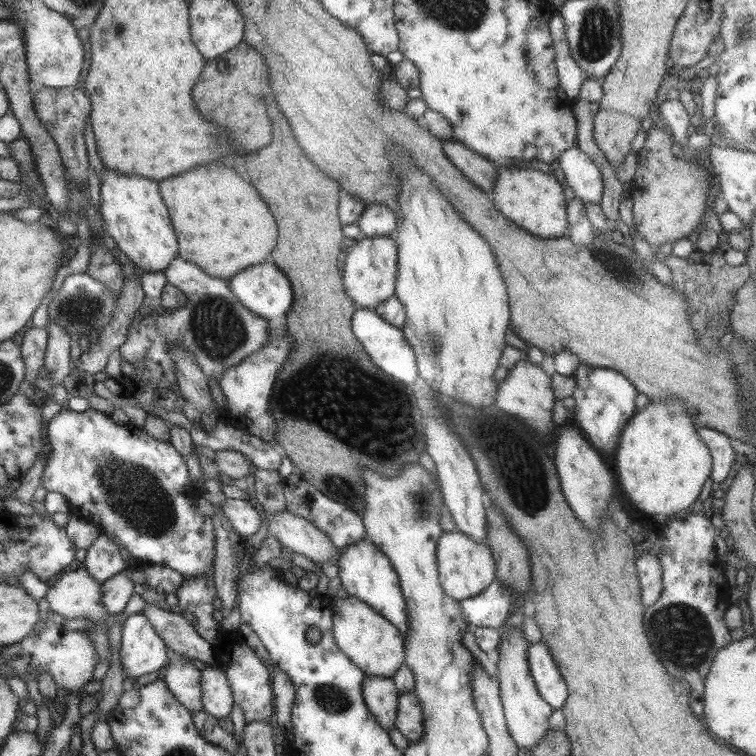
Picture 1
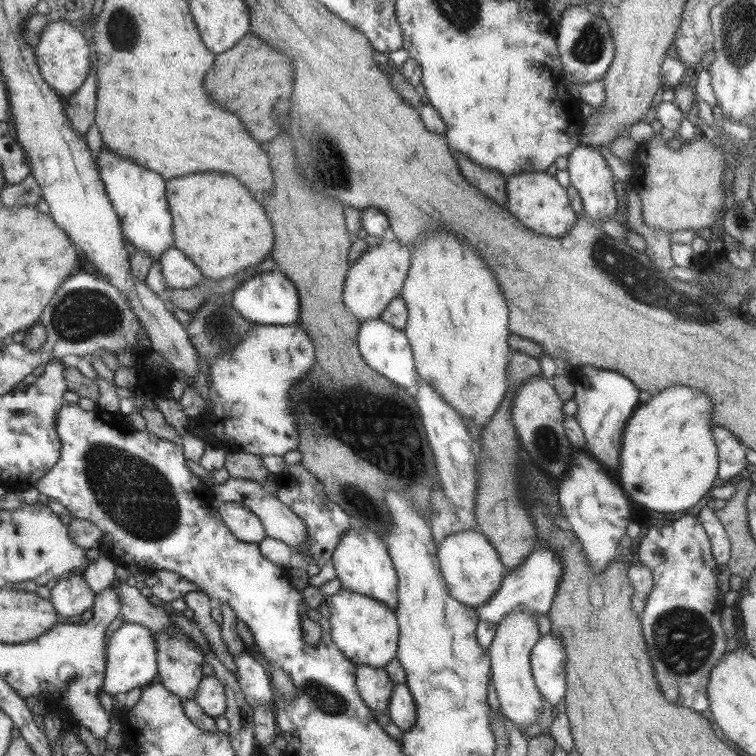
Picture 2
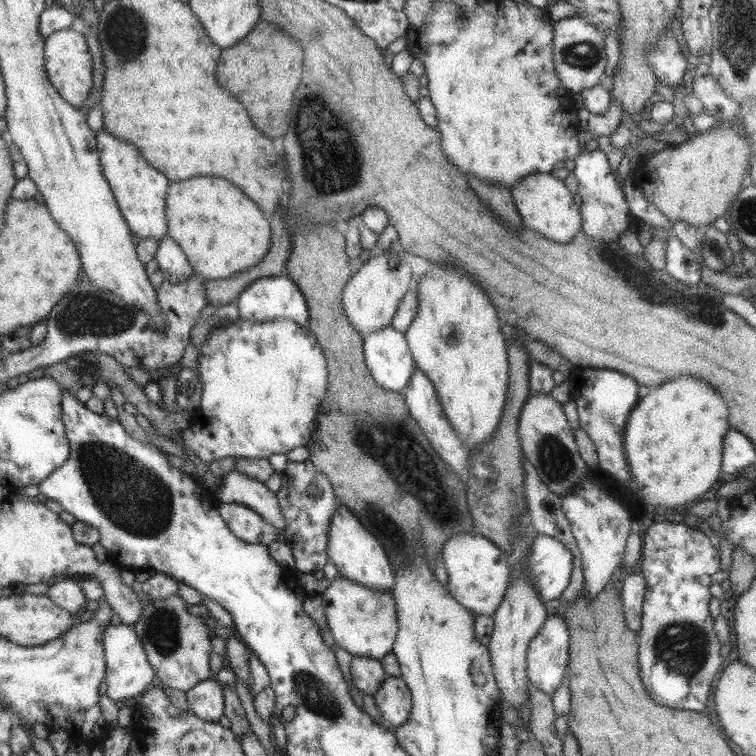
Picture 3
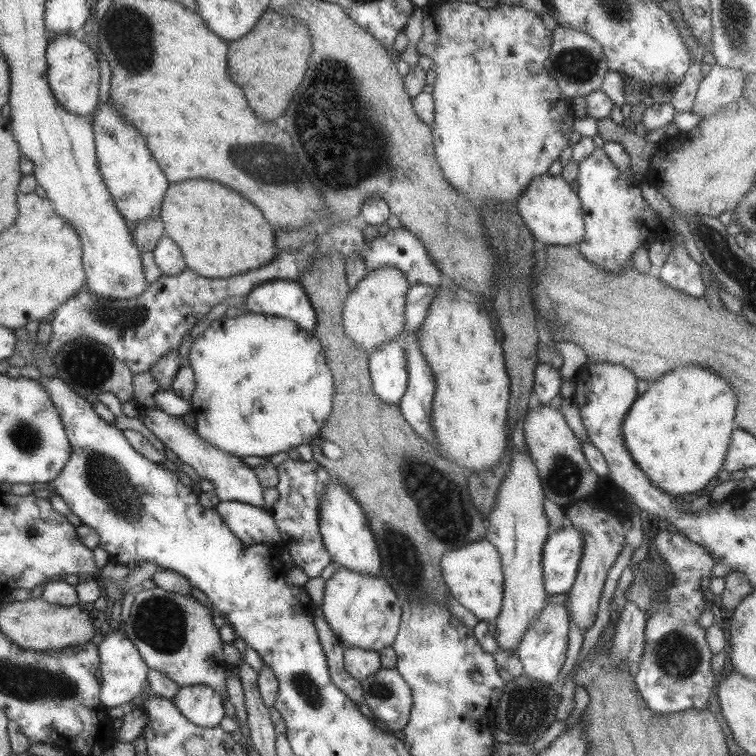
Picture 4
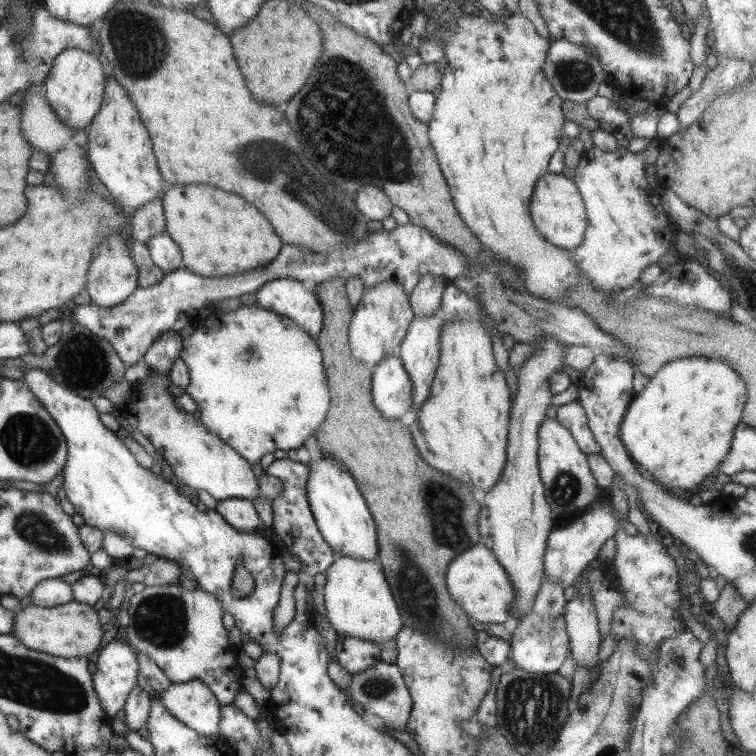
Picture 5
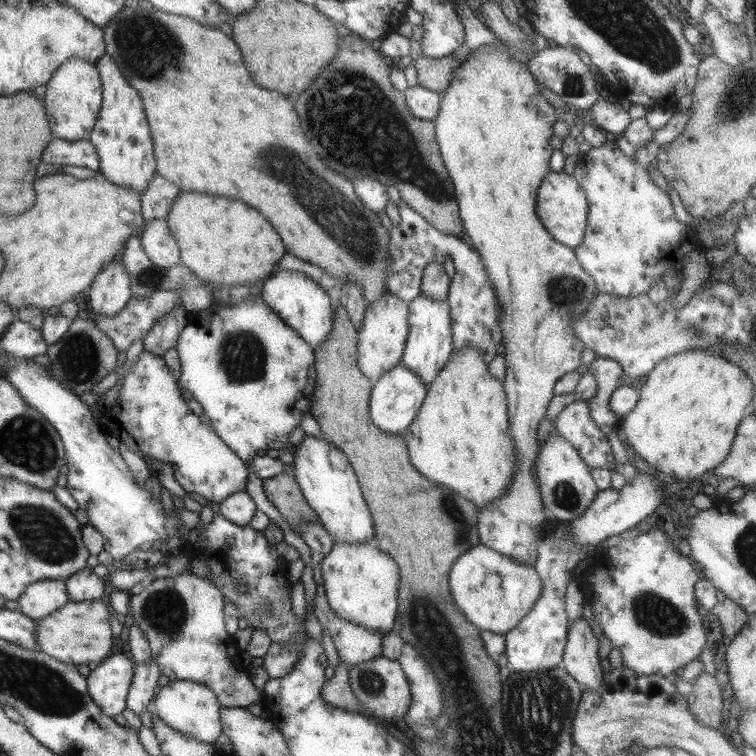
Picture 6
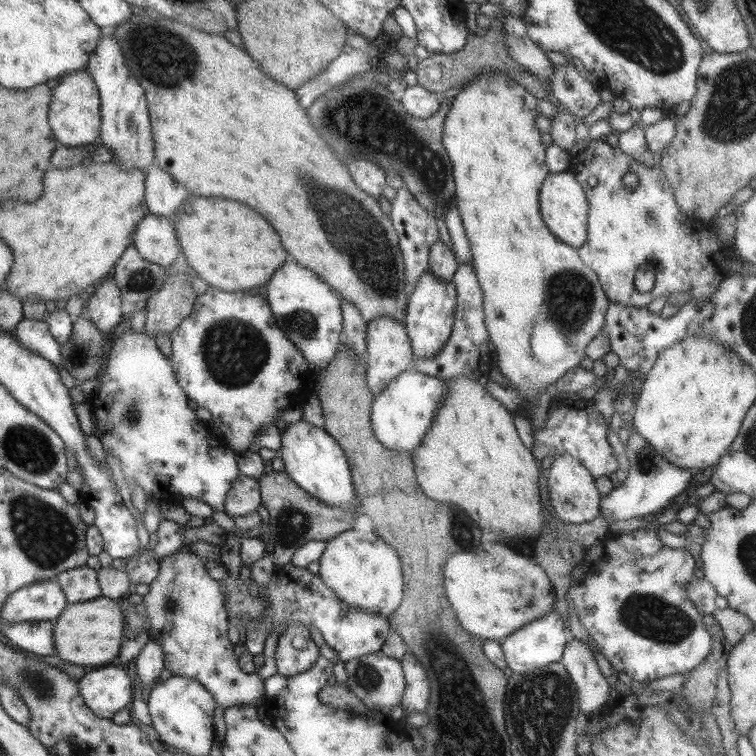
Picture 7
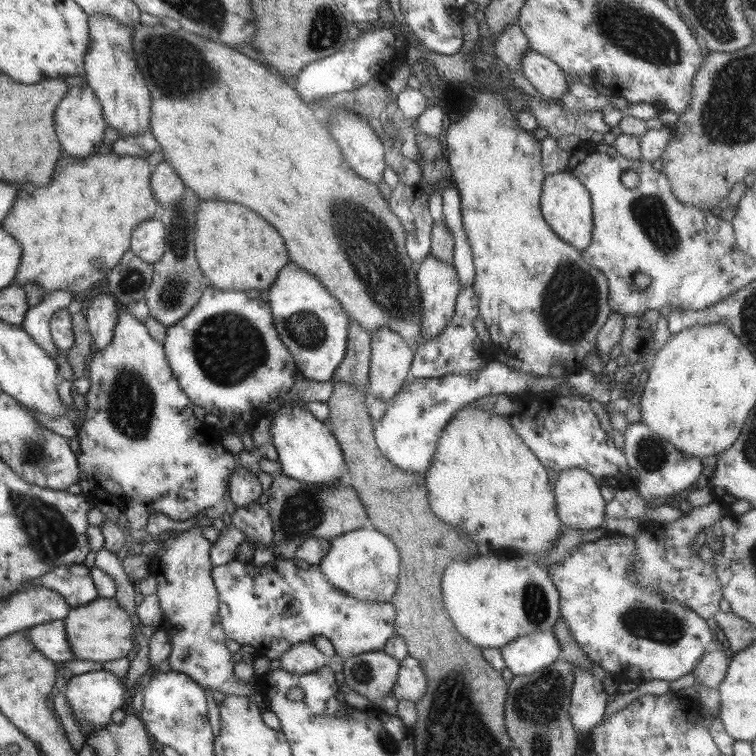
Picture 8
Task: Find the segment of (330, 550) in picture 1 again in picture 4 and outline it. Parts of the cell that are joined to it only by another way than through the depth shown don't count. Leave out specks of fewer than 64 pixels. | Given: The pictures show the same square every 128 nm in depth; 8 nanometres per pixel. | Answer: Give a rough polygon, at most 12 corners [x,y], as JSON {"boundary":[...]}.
{"boundary":[[154,405],[137,418],[219,501],[264,508],[251,467]]}

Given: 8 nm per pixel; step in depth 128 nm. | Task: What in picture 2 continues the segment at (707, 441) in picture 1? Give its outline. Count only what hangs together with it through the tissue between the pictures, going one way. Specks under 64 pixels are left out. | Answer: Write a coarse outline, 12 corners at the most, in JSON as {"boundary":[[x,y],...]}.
{"boundary":[[719,426],[710,428],[717,449],[717,478],[745,468],[740,442]]}

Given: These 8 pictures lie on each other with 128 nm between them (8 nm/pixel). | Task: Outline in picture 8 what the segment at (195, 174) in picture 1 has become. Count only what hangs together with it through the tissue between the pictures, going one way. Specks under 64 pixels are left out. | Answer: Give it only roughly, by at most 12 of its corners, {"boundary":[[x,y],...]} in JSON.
{"boundary":[[199,201],[194,255],[214,289],[265,290],[281,236],[241,204]]}

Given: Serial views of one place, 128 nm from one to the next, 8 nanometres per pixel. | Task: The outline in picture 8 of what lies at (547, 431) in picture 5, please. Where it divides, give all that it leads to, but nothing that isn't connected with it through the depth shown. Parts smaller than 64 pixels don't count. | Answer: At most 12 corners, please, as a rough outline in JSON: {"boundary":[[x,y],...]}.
{"boundary":[[558,472],[551,489],[560,524],[602,527],[606,502],[592,474]]}

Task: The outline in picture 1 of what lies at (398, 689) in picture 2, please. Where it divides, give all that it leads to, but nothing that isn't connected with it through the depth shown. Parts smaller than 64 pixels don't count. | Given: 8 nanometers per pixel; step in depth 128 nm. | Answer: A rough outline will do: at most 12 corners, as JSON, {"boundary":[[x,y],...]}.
{"boundary":[[398,695],[396,728],[408,742],[424,733],[422,706]]}

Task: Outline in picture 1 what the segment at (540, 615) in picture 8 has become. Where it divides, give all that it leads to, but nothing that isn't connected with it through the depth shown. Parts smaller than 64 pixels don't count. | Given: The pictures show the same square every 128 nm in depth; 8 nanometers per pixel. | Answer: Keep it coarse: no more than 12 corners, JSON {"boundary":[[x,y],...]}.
{"boundary":[[457,529],[435,545],[439,585],[453,600],[495,581],[487,545]]}

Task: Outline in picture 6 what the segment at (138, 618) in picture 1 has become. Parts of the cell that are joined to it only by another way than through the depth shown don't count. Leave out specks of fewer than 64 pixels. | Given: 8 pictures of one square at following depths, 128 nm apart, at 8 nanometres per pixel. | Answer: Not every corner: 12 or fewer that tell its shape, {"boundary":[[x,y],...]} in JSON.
{"boundary":[[121,653],[87,676],[89,698],[105,716],[125,710],[135,670]]}

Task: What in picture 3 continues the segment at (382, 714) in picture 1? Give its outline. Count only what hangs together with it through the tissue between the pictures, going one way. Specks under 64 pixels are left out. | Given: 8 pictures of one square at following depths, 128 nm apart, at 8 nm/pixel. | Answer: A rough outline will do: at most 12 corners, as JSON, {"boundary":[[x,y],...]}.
{"boundary":[[351,659],[353,686],[375,695],[386,676],[380,661]]}

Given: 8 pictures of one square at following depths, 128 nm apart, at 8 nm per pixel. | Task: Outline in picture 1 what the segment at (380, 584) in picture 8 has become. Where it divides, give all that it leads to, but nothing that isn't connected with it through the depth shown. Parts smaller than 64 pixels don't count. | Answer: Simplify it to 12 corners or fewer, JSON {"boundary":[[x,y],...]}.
{"boundary":[[354,596],[331,597],[332,635],[364,675],[392,679],[400,632]]}

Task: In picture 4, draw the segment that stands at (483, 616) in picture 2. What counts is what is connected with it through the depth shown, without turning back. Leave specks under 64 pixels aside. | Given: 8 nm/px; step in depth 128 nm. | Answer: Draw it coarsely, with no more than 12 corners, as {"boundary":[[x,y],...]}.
{"boundary":[[570,523],[541,550],[545,593],[563,594],[577,575],[581,535]]}

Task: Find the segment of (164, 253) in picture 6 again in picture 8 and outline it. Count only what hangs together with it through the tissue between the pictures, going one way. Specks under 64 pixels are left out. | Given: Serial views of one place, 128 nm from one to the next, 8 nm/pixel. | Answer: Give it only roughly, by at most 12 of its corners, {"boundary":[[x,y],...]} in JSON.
{"boundary":[[157,216],[141,221],[129,250],[153,264],[165,252],[165,227]]}

